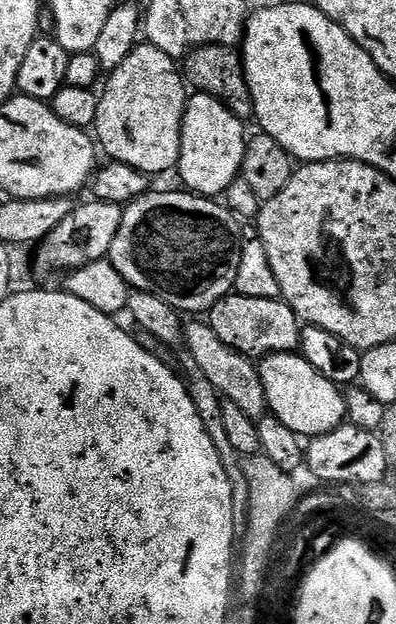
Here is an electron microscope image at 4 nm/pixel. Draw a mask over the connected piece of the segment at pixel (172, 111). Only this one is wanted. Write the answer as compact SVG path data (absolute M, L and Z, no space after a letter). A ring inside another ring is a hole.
M141 41L133 48L131 57L119 65L119 69L108 72L104 83L105 92L102 90L99 95L99 113L95 124L95 139L100 150L104 154L106 151L112 162L131 165L131 169L139 169L150 177L161 175L164 171L172 172L181 156L181 126L187 102L187 84L179 70L178 60L167 57L163 49L155 49L155 45L148 41Z

